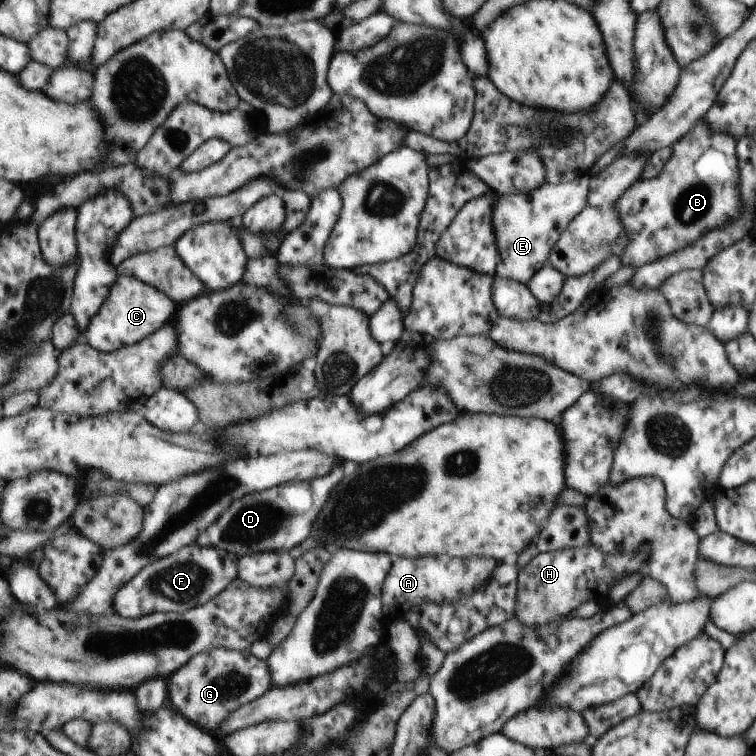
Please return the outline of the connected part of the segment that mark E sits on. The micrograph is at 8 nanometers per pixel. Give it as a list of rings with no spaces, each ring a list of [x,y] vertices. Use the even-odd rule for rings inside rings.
[[[591,175],[575,178],[573,182],[550,184],[526,194],[496,195],[492,204],[492,228],[496,230],[496,246],[500,262],[495,277],[528,284],[528,280],[548,263],[552,250],[568,225],[590,206]]]

